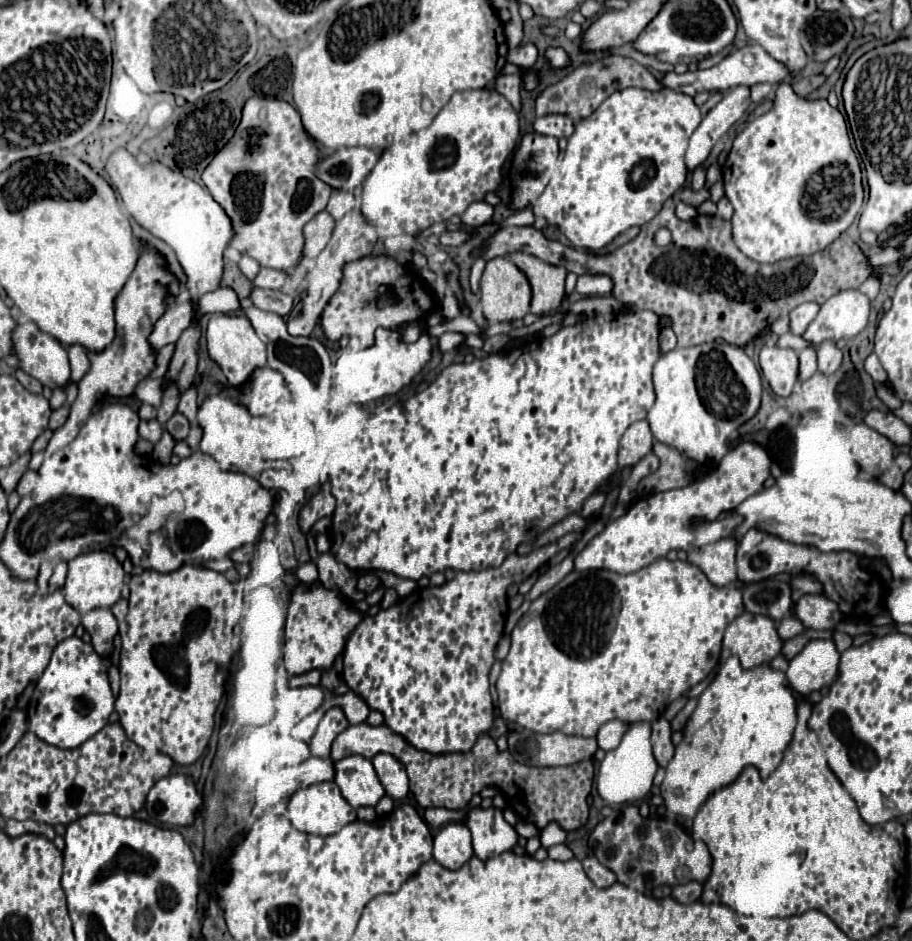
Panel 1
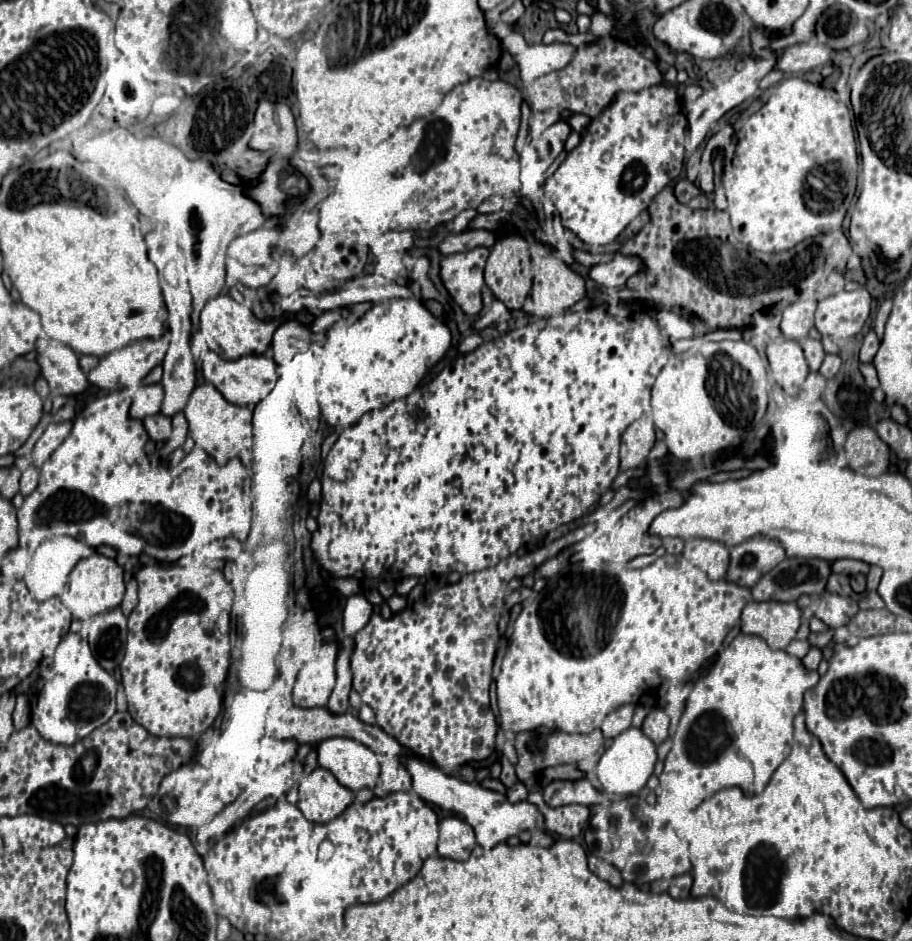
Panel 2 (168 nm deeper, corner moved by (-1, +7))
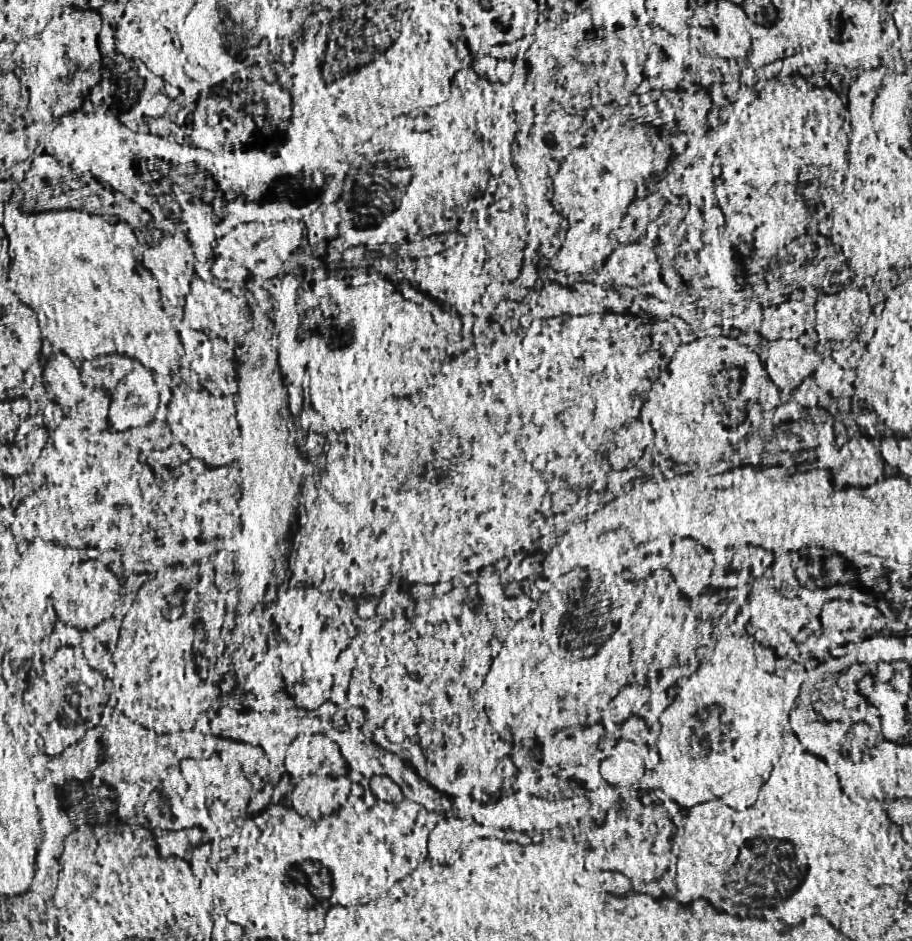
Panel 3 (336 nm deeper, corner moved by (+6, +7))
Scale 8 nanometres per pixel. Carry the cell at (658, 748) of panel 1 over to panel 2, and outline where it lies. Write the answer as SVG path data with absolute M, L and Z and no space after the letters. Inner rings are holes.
M652 709L642 723L642 731L656 745L660 745L668 737L668 725L670 725L670 717L662 709Z

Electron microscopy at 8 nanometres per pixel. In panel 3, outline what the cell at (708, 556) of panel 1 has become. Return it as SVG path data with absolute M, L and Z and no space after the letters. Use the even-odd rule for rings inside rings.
M687 539L681 545L675 545L673 551L665 557L665 567L673 573L673 577L677 577L683 593L697 595L711 583L715 557L697 541Z

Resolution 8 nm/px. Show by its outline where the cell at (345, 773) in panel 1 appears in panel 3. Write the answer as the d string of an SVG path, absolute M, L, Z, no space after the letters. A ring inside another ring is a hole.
M303 733L301 737L295 737L289 747L285 767L293 777L303 777L309 773L337 777L347 775L351 763L325 733Z

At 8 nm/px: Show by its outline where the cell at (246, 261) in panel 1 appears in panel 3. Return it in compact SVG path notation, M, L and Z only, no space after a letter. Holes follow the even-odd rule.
M285 219L285 221L273 221L273 223L249 223L249 225L239 225L221 235L213 249L215 255L233 259L241 267L245 267L249 273L257 273L265 279L275 277L281 269L281 263L299 247L303 237L303 227L299 221Z

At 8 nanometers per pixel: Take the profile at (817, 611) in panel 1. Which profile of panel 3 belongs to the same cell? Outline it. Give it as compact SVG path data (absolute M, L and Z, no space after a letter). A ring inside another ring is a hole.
M829 599L821 607L821 623L827 629L853 629L859 623L855 605L845 599Z

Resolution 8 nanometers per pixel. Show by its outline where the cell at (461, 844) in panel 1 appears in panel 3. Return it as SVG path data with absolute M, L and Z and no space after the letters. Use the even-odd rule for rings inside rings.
M443 815L429 835L429 857L439 863L455 863L473 837L473 829L465 819Z

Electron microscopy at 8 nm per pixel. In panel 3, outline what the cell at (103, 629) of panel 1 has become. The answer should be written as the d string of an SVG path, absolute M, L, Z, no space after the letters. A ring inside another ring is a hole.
M113 617L99 623L97 627L85 631L83 639L81 639L81 649L83 649L89 665L103 671L111 663L111 653L117 647L119 635L121 635L121 623Z

